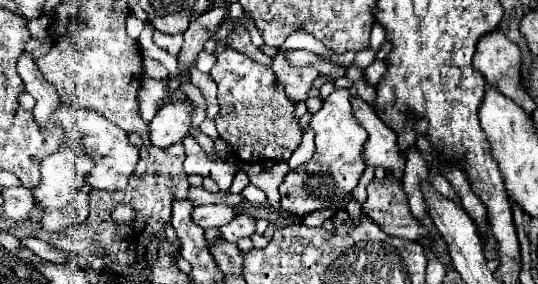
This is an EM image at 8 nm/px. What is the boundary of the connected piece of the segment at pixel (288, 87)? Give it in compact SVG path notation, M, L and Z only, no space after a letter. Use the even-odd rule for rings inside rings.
M277 50L277 54L271 58L271 70L275 72L279 84L283 84L287 96L293 100L293 102L299 102L299 100L305 100L309 88L311 88L311 82L319 76L319 72L313 68L313 66L301 66L301 68L295 68L289 64L285 50Z

